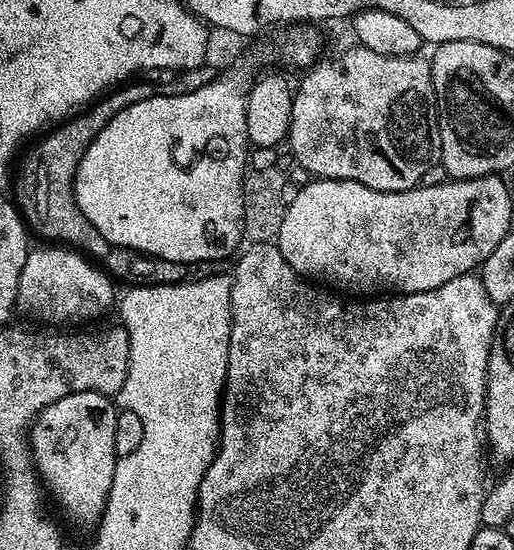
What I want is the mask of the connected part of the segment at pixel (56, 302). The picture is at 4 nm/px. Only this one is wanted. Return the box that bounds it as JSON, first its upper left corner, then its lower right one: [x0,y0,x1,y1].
[17,246,117,326]

